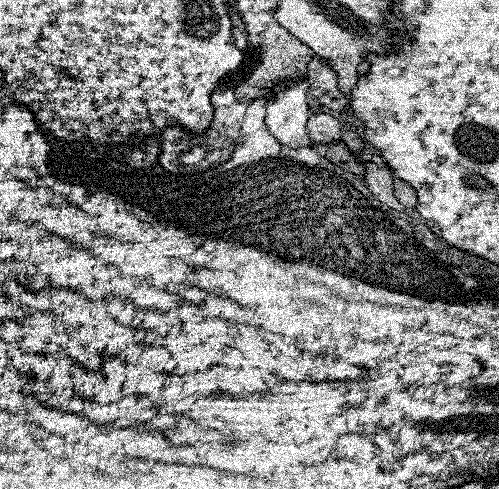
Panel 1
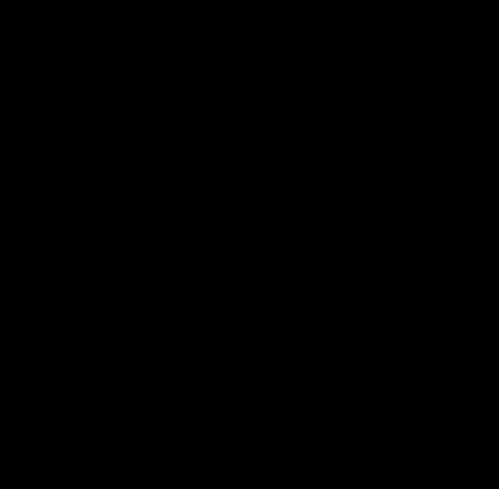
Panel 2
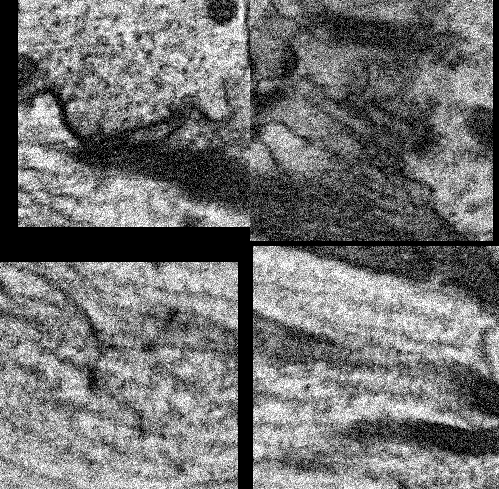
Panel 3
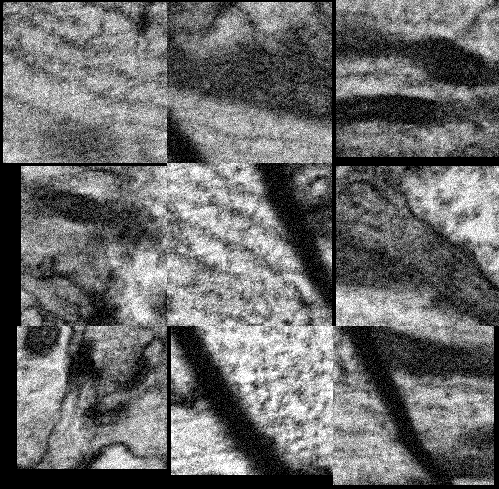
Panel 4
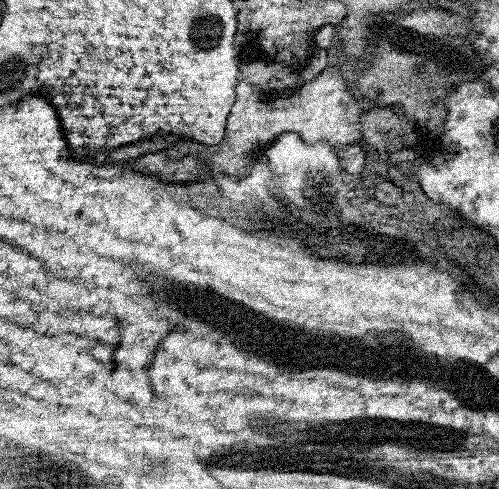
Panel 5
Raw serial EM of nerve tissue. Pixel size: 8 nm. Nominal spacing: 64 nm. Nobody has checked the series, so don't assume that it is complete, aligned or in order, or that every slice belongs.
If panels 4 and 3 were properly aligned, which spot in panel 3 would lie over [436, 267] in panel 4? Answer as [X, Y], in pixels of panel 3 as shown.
[446, 255]

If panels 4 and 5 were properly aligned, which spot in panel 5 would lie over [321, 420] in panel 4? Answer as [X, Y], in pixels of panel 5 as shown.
[182, 92]

